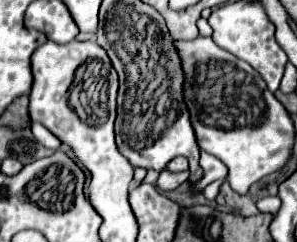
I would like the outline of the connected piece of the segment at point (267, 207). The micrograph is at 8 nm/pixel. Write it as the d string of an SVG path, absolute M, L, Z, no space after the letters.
M267 197L267 199L257 201L257 209L261 213L271 213L271 215L275 215L279 211L279 205L281 205L281 201L277 197Z

